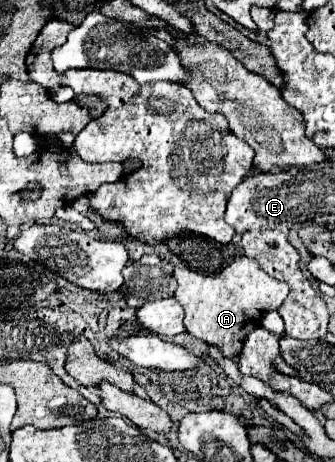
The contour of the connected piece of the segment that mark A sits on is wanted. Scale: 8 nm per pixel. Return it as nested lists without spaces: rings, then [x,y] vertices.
[[[246,256],[236,258],[216,276],[204,276],[190,268],[174,268],[174,278],[178,280],[174,298],[186,310],[186,332],[190,332],[194,338],[218,346],[228,358],[240,356],[246,332],[260,326],[262,314],[280,308],[280,304],[288,296],[286,284],[270,280],[270,276],[262,272],[258,262]]]

